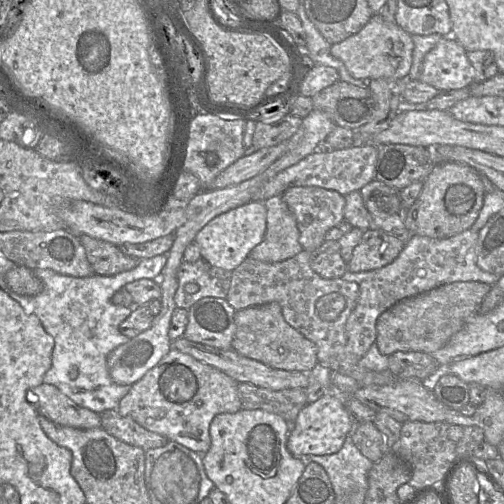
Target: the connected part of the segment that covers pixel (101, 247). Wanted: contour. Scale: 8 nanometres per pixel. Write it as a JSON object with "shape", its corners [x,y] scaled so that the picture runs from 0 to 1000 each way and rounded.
{"shape":[[[153,466],[165,486],[173,516],[187,544],[218,548],[260,536],[278,514],[248,506],[234,488],[185,472],[175,466]]]}

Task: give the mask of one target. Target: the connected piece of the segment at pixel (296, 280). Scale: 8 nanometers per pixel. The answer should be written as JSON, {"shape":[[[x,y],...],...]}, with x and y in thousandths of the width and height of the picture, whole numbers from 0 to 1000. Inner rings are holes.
{"shape":[[[599,496],[587,508],[546,522],[530,522],[490,510],[460,538],[458,565],[448,597],[468,615],[514,607],[536,599],[554,601],[565,637],[619,677],[629,688],[629,714],[637,724],[700,750],[712,768],[762,766],[790,754],[772,734],[746,738],[714,726],[714,712],[694,696],[685,645],[712,591],[712,563],[681,552],[645,554],[615,528],[615,504]],[[649,583],[679,585],[685,609],[663,637],[639,635],[627,617],[631,595]]]}

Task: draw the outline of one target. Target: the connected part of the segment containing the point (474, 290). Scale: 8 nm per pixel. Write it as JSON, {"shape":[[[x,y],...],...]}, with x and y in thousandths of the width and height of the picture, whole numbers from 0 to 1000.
{"shape":[[[950,558],[899,560],[790,597],[748,633],[744,683],[762,706],[784,698],[859,702],[946,617],[974,567]]]}

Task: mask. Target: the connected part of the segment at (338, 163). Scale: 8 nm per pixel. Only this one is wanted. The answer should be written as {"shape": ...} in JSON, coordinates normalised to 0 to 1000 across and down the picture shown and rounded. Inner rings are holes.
{"shape":[[[722,286],[677,298],[631,296],[530,359],[504,387],[504,399],[524,401],[542,389],[560,387],[571,373],[585,369],[637,371],[663,377],[681,389],[714,379],[744,355],[748,294],[742,286]]]}

